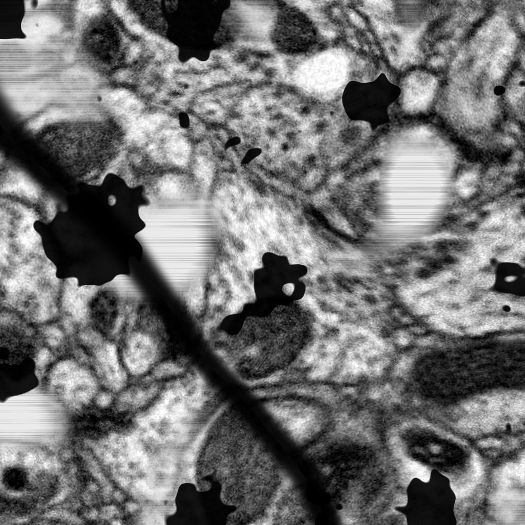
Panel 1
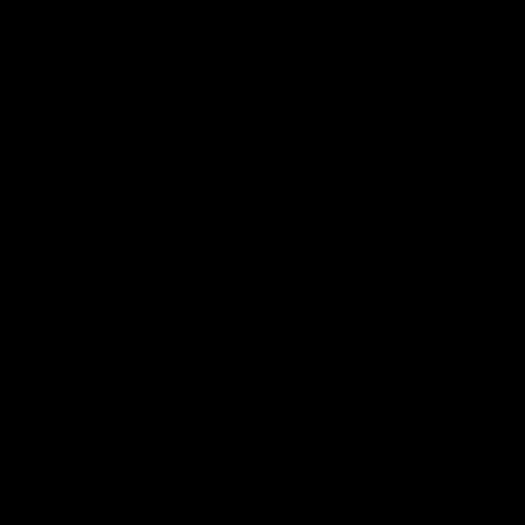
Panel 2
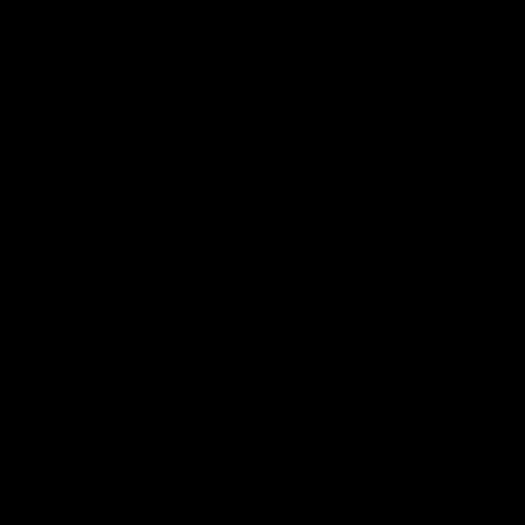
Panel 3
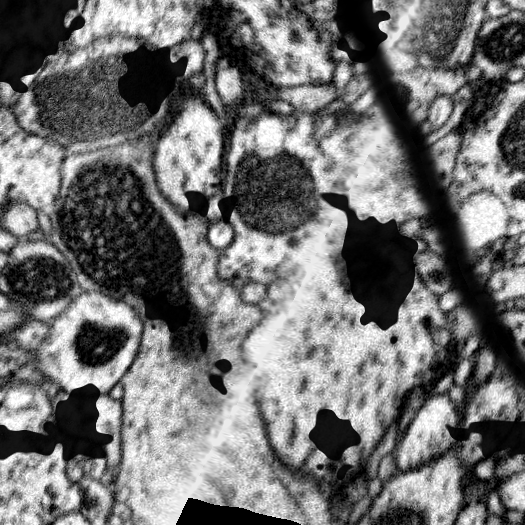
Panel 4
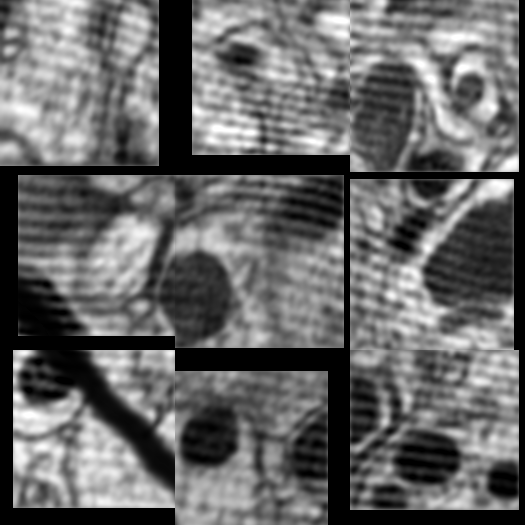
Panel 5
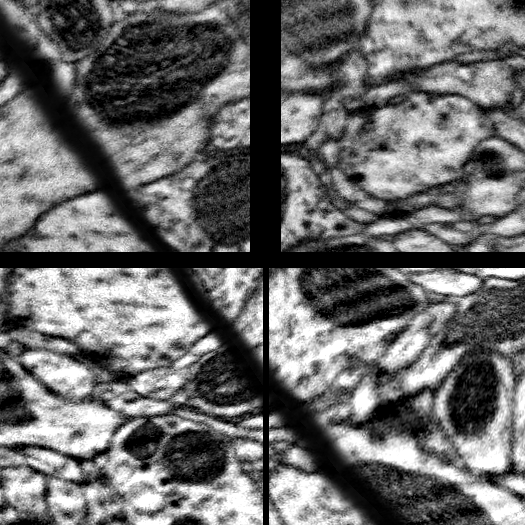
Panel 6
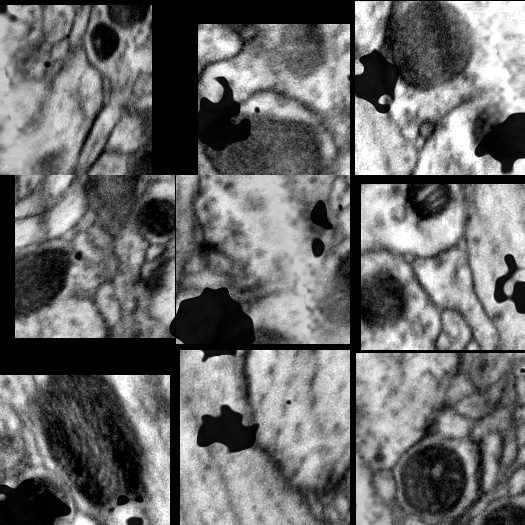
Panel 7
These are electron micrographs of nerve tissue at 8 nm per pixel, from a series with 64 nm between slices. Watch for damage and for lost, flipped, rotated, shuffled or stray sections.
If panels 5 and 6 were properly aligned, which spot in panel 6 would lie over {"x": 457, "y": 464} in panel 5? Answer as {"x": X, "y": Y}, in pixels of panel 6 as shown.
{"x": 194, "y": 482}

